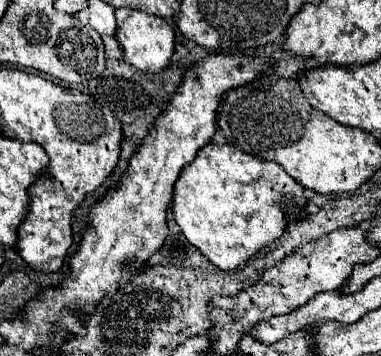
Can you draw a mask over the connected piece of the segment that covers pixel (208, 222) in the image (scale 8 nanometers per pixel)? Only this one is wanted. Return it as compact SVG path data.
M209 142L197 152L195 160L181 170L173 192L173 214L185 238L195 248L199 248L203 256L207 256L221 270L235 270L239 264L247 262L267 244L277 240L291 218L307 218L309 198L305 196L305 192L307 190L297 180L293 180L279 164L245 154L233 144Z

